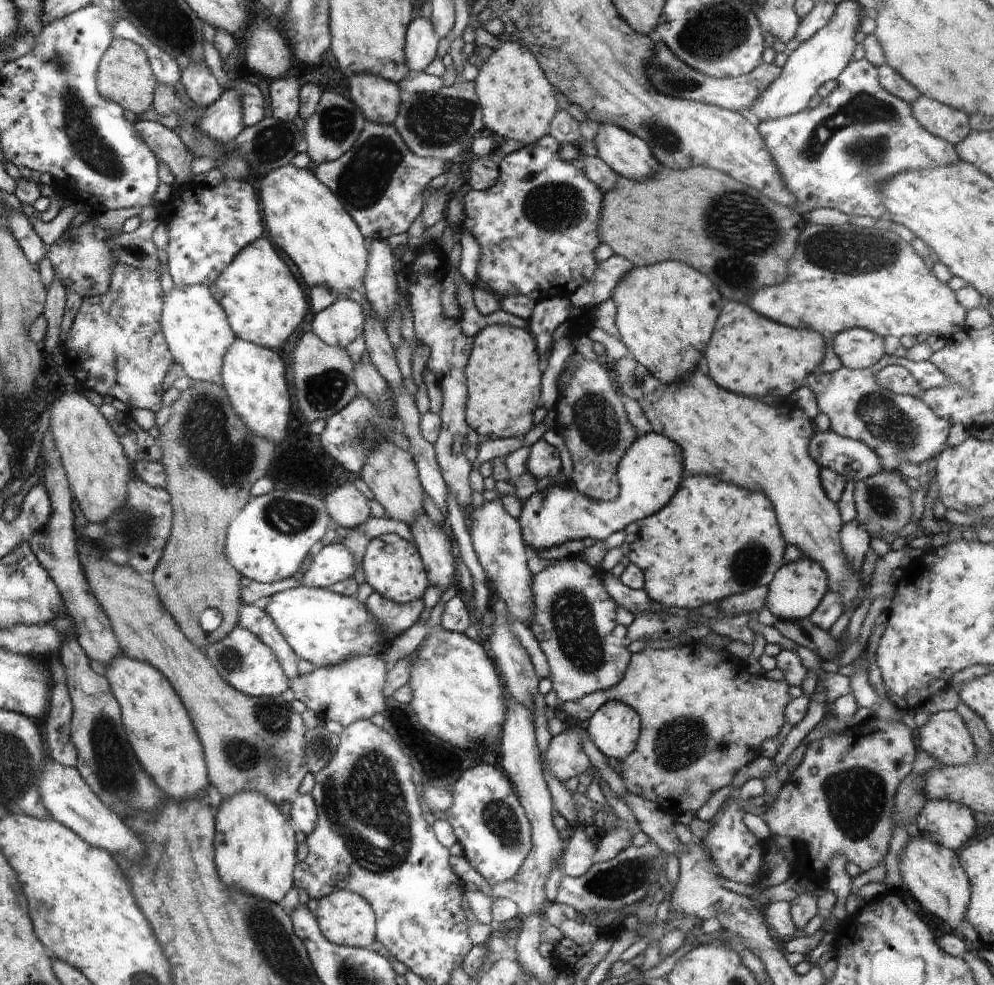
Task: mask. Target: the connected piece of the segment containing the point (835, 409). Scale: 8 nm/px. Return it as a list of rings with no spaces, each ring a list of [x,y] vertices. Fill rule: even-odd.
[[[885,354],[870,368],[839,366],[831,373],[824,372],[822,367],[816,368],[806,376],[804,385],[815,394],[818,410],[830,420],[832,431],[864,442],[882,460],[884,471],[898,471],[898,466],[904,462],[921,466],[921,463],[936,457],[947,446],[951,424],[944,418],[938,418],[921,398],[899,395],[878,386],[876,374],[889,364],[905,366],[924,389],[950,384],[950,378],[946,378],[929,360],[915,362],[906,357]]]

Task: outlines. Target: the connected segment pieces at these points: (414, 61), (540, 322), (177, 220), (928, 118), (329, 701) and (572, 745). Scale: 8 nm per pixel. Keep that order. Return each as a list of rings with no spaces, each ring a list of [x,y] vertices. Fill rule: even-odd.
[[[423,16],[412,20],[405,36],[404,56],[412,72],[422,72],[436,57],[439,38],[432,22]]]
[[[556,296],[537,301],[529,320],[529,331],[537,346],[540,368],[546,366],[554,330],[569,318],[572,308],[570,298]]]
[[[224,179],[217,186],[197,186],[174,200],[175,214],[167,223],[168,248],[164,261],[176,286],[210,287],[238,252],[264,234],[264,222],[253,181]]]
[[[920,95],[910,106],[922,128],[945,142],[960,144],[972,132],[969,115],[927,96]]]
[[[358,656],[338,666],[316,668],[313,672],[298,675],[289,682],[296,700],[304,702],[308,710],[315,712],[320,719],[334,721],[344,728],[357,720],[370,720],[376,714],[383,714],[386,708],[386,676],[389,665],[377,656]]]
[[[570,717],[565,724],[565,730],[552,737],[548,750],[541,754],[543,770],[560,782],[566,782],[592,767],[581,739],[582,734],[588,732],[588,720]]]

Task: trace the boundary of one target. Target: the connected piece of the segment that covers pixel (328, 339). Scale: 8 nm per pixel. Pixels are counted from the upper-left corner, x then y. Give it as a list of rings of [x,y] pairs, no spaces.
[[[348,297],[339,298],[314,315],[311,331],[327,345],[346,349],[363,334],[365,320],[360,304]]]

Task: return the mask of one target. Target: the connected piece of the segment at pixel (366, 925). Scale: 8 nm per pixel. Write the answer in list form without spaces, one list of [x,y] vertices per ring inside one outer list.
[[[336,890],[318,899],[316,910],[320,932],[328,942],[349,947],[370,946],[375,940],[375,914],[365,898],[352,891]]]

